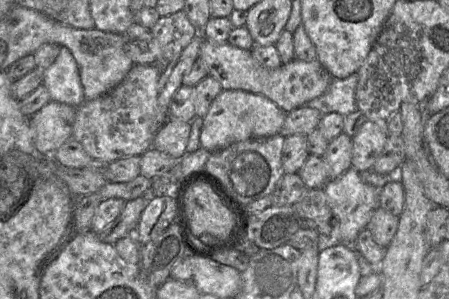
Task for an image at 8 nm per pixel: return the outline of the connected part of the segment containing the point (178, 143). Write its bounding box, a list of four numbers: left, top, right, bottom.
[152,119,190,159]

